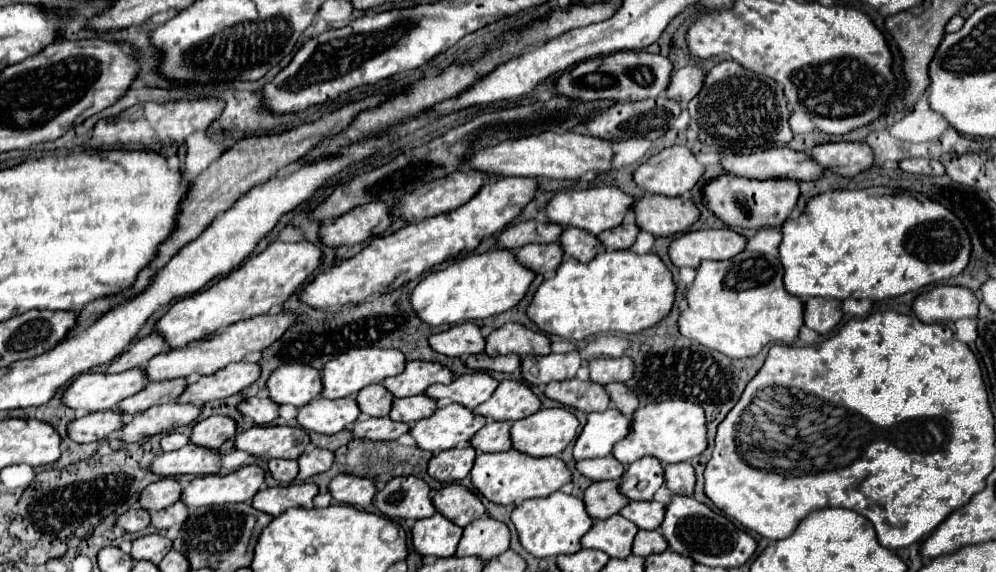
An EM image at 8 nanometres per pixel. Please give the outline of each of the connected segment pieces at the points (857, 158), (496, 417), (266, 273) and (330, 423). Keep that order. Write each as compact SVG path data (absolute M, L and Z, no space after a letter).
M823 143L813 147L813 159L825 169L843 177L853 177L873 165L873 151L859 143Z
M501 381L491 399L481 403L473 413L493 421L517 421L537 413L541 407L537 395L521 381Z
M275 241L259 255L249 257L241 267L227 273L211 287L197 291L195 295L179 299L171 309L155 323L153 333L163 337L167 347L185 347L191 341L199 341L213 331L249 319L261 313L275 311L289 299L289 295L305 283L305 279L319 267L321 251L309 241L283 243Z
M315 397L311 403L299 409L297 423L305 431L333 435L339 433L345 425L351 425L357 419L357 415L359 407L353 397L343 397L337 401Z

